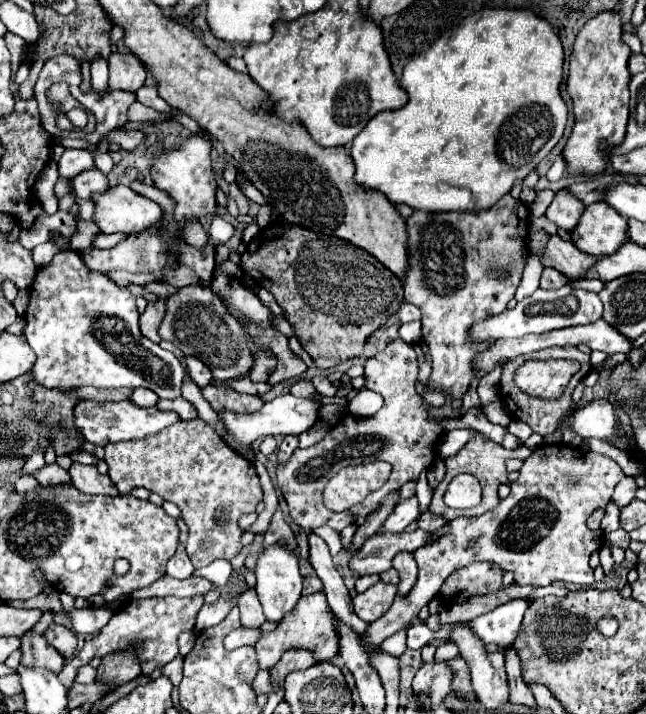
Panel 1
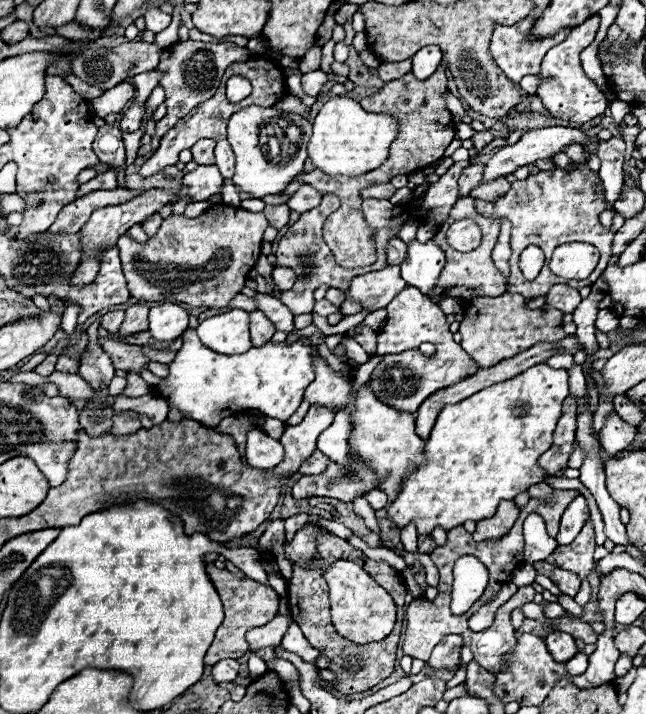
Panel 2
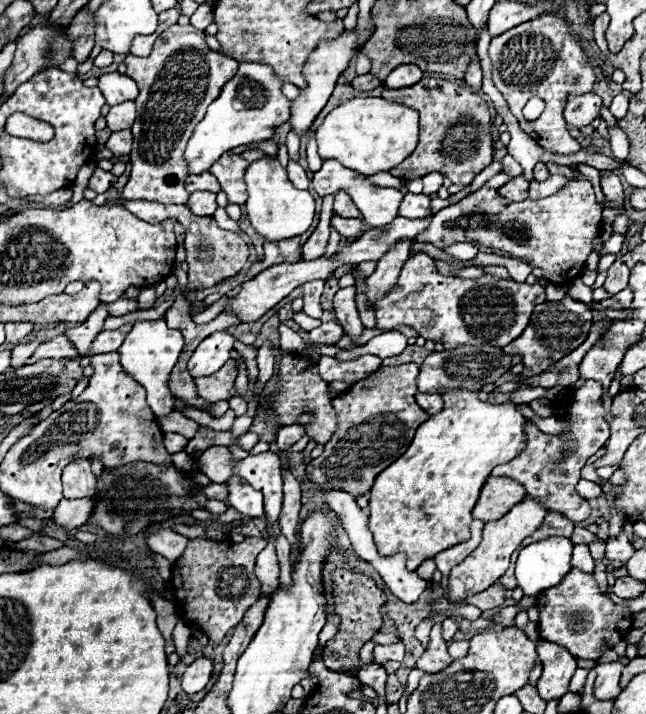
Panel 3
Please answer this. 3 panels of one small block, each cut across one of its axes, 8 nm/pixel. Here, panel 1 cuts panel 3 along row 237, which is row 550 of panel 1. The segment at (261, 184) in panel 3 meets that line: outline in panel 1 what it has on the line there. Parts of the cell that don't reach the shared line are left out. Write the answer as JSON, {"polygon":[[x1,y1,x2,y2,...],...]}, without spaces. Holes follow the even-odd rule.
{"polygon":[[272,544,272,546,264,548,262,554,258,556,254,574,256,574,256,580,258,580,256,594,258,594,260,604,264,608,266,620,280,622,284,618,284,614,294,608,294,604,298,602,298,598,302,594,302,576,300,576,298,556,286,544]]}

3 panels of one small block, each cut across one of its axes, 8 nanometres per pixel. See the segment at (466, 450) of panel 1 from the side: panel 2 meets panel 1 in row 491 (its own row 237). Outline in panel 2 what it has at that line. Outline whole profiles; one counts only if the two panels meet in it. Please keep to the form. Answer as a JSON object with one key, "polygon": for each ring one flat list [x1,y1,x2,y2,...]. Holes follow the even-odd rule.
{"polygon":[[460,198,458,204,452,208,450,212,450,218,448,220,458,220,458,218,470,218,470,220,476,220,482,228,482,242,476,250,468,252,468,254,462,254,462,252,456,252,454,248,450,248,446,244,446,228,448,228,448,222,442,224,434,236,436,244,440,244,440,248,444,248,444,254,446,254,446,268,444,272,440,274,440,280,436,284,436,292,432,292,432,296,428,296,430,300,434,302,440,302,448,296,454,296,454,298,476,298,476,296,500,296,506,292,506,278,498,272,498,268,494,268,494,262,492,262,492,250,494,250,494,244,498,240,498,232,503,219,490,219,480,216,474,208,474,198]]}

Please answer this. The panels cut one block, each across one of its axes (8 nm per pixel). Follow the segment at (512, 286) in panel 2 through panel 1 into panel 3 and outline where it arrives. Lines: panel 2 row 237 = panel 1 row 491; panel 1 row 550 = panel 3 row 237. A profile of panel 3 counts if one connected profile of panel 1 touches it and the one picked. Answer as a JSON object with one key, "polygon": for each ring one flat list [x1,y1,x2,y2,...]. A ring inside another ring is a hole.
{"polygon":[[570,180,556,194,540,200,510,202,494,188,482,186,454,206,436,212,416,242,430,242,444,250,458,242,470,242,480,252,508,254,520,262,544,270,544,278,554,284,570,284,584,270,592,252,592,240,598,236,602,206,596,202,588,180]]}

